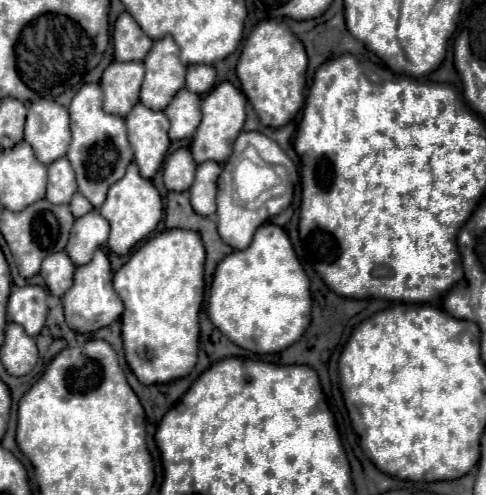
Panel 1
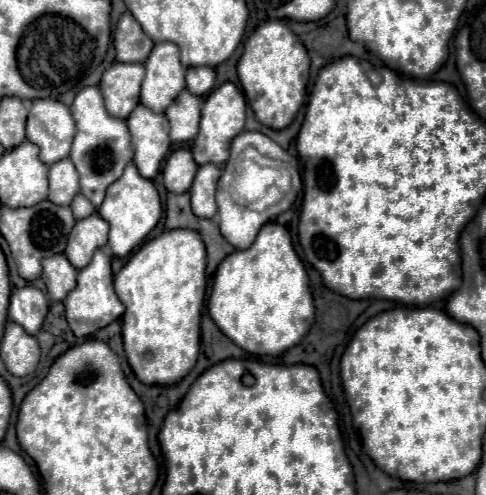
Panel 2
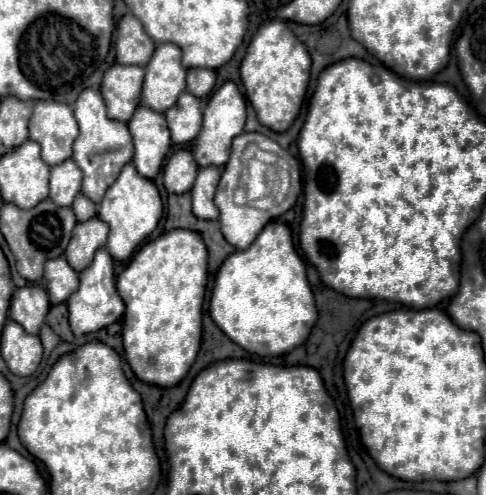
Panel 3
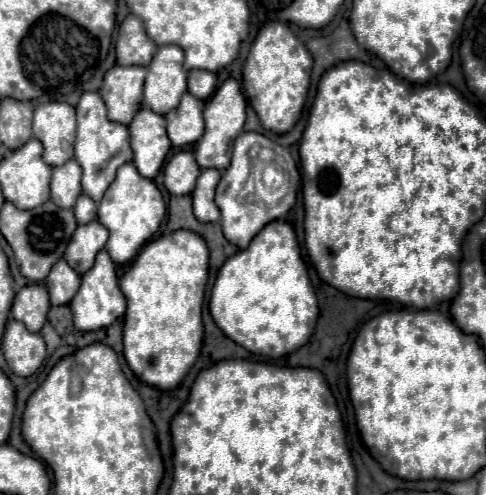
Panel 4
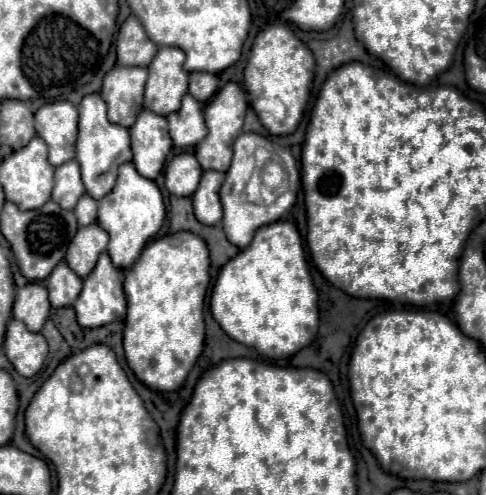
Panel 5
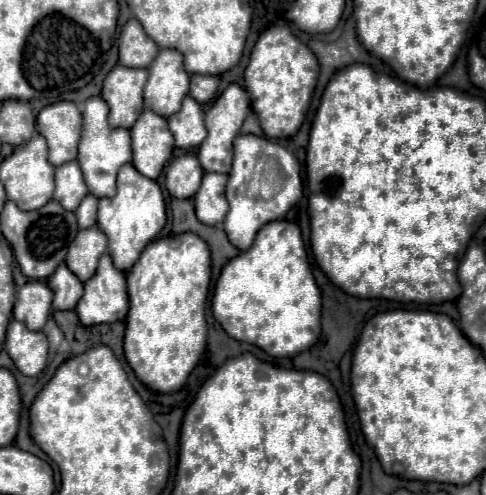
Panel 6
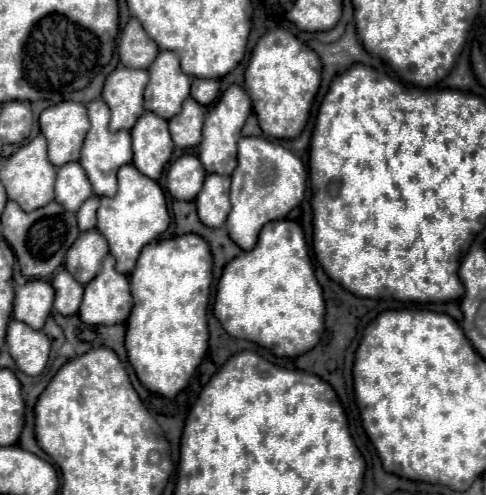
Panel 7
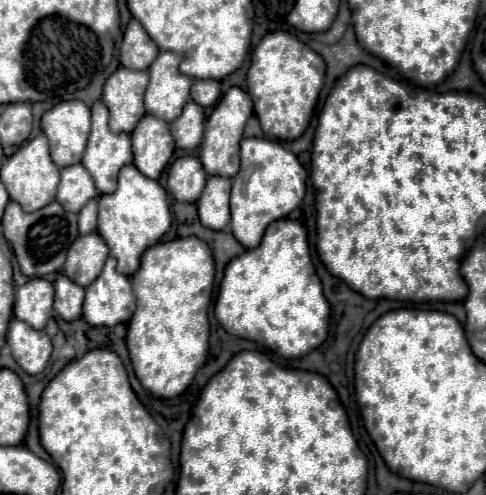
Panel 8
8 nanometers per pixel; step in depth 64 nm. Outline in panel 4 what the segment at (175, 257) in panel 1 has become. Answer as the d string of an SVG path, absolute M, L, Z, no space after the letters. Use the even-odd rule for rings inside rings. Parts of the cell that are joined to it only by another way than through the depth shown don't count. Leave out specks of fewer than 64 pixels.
M176 230L148 242L120 278L128 308L124 318L124 356L139 380L160 390L176 388L203 345L202 307L208 280L206 242L188 230Z

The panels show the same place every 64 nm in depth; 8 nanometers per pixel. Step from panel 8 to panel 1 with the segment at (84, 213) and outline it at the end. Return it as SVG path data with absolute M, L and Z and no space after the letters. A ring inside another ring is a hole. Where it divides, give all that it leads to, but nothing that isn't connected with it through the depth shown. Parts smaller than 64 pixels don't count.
M76 192L74 196L72 196L72 202L70 202L70 210L72 210L72 214L74 214L74 218L80 218L80 216L84 216L84 212L90 212L90 210L94 210L94 206L84 198L84 196L80 196L80 192Z

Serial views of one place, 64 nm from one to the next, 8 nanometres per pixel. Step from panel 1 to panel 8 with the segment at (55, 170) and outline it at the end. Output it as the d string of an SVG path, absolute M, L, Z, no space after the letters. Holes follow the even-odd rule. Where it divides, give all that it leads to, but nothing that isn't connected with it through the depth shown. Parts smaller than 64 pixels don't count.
M72 164L60 170L56 200L64 208L68 208L68 212L80 212L80 208L96 196L98 192L92 184L92 178L88 176L88 170L82 164Z

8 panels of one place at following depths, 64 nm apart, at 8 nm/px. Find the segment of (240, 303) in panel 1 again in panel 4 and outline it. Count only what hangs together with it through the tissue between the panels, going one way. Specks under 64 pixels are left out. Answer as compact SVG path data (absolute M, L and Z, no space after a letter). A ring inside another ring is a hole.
M276 220L266 224L246 250L236 252L224 262L208 308L222 332L248 352L280 358L308 342L316 326L318 302L300 256L296 234L288 222Z

